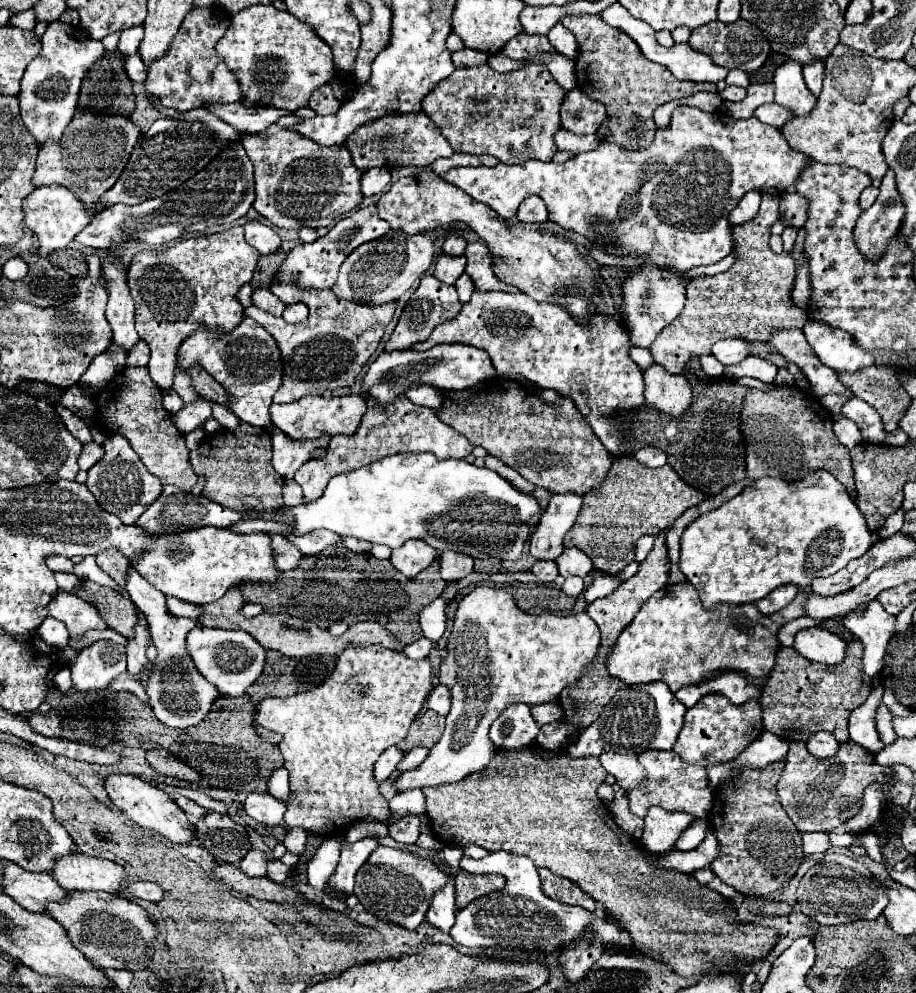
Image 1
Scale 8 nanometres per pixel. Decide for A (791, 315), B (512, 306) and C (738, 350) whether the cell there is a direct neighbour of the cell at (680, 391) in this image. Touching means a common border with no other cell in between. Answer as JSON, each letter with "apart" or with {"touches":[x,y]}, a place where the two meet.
{"A":{"touches":[667,370]},"B":{"touches":[643,386]},"C":"apart"}

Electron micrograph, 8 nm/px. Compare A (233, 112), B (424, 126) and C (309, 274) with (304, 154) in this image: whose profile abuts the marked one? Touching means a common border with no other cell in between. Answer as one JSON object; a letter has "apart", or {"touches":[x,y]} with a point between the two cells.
{"A":{"touches":[263,131]},"B":{"touches":[353,159]},"C":{"touches":[343,217]}}

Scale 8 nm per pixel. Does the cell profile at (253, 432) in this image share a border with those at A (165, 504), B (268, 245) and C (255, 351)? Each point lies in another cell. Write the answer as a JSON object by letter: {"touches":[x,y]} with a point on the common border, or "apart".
{"A":{"touches":[221,504]},"B":"apart","C":{"touches":[255,425]}}

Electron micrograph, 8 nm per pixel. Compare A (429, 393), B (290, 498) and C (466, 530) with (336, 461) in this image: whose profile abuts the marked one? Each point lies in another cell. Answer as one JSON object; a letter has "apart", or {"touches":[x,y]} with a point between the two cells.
{"A":{"touches":[419,404]},"B":{"touches":[300,487]},"C":{"touches":[378,460]}}

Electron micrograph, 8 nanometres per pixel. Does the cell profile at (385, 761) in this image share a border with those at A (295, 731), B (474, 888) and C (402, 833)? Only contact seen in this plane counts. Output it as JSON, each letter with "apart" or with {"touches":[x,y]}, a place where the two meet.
{"A":{"touches":[375,762]},"B":"apart","C":"apart"}

